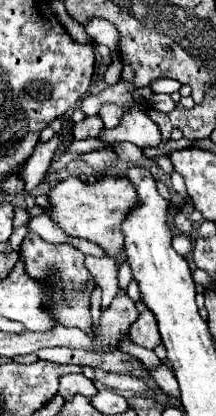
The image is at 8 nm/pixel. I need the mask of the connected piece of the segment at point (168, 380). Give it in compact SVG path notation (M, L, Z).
M160 364L158 368L152 368L152 378L156 380L156 384L170 396L178 398L178 382L176 382L176 376L172 374L172 370L166 366L166 364Z

